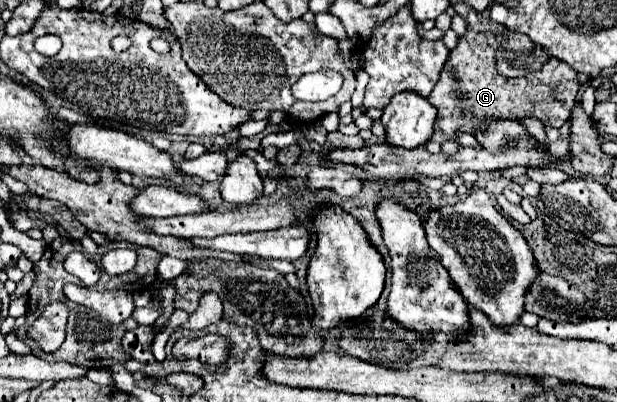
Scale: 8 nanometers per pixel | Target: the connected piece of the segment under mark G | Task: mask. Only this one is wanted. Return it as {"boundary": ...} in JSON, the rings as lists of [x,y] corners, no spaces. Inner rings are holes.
{"boundary":[[[468,31],[466,35],[462,35],[460,45],[450,51],[450,59],[446,61],[446,67],[442,69],[442,75],[428,99],[438,109],[436,123],[446,133],[446,137],[454,139],[456,131],[472,133],[476,125],[484,127],[494,119],[516,121],[520,117],[532,115],[545,125],[556,129],[560,129],[569,119],[580,89],[578,73],[568,63],[562,63],[552,57],[540,71],[528,71],[524,77],[506,79],[498,75],[494,59],[496,49],[504,45],[508,45],[508,49],[518,49],[518,51],[530,51],[534,47],[528,35],[516,31],[508,31],[508,37]]]}

